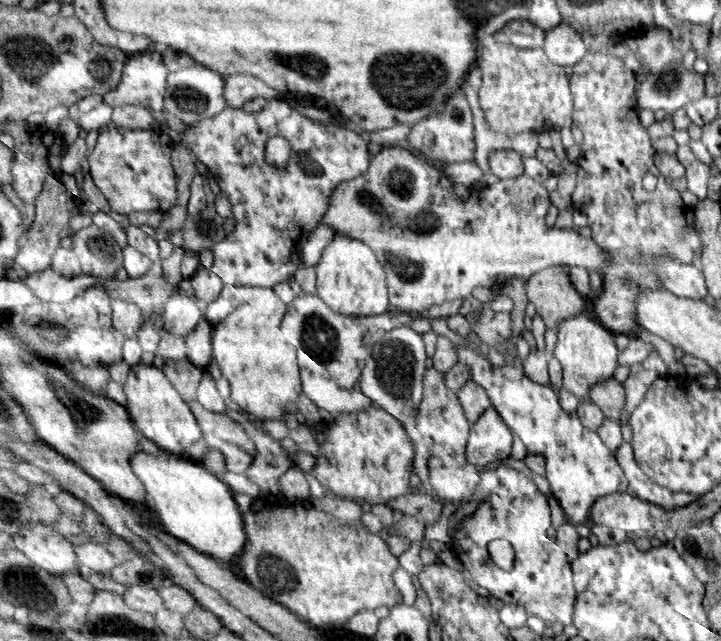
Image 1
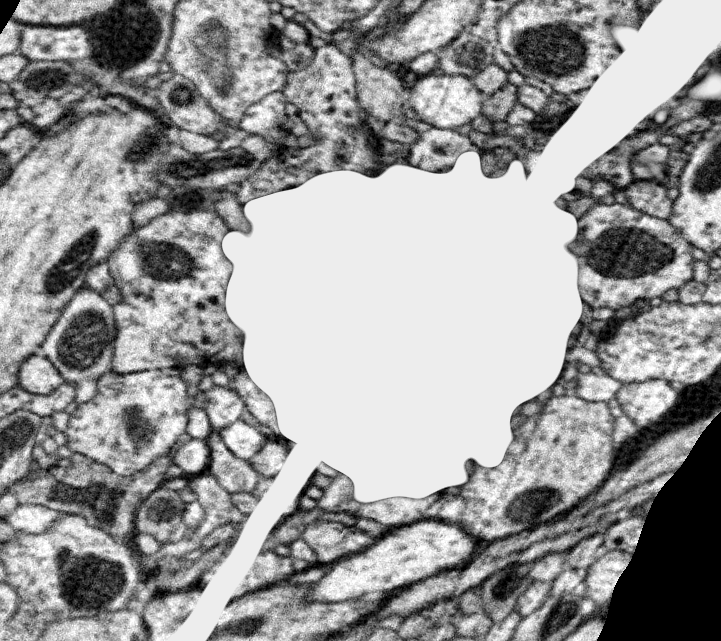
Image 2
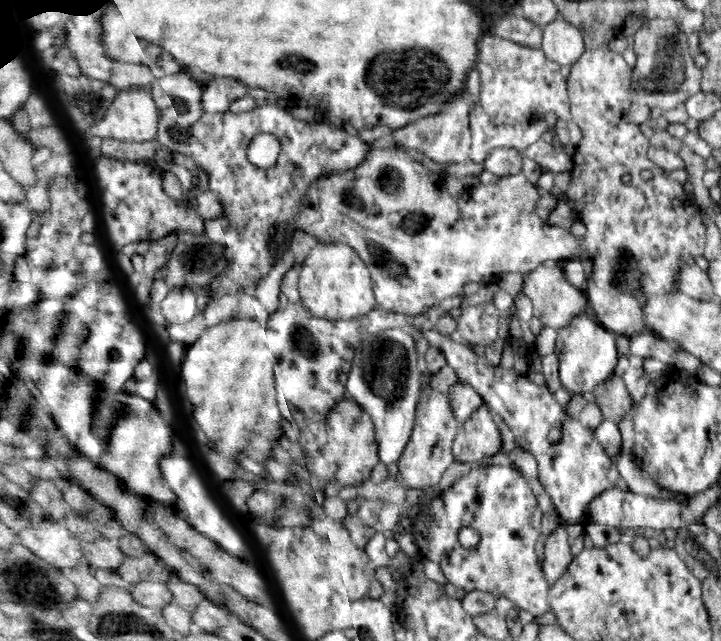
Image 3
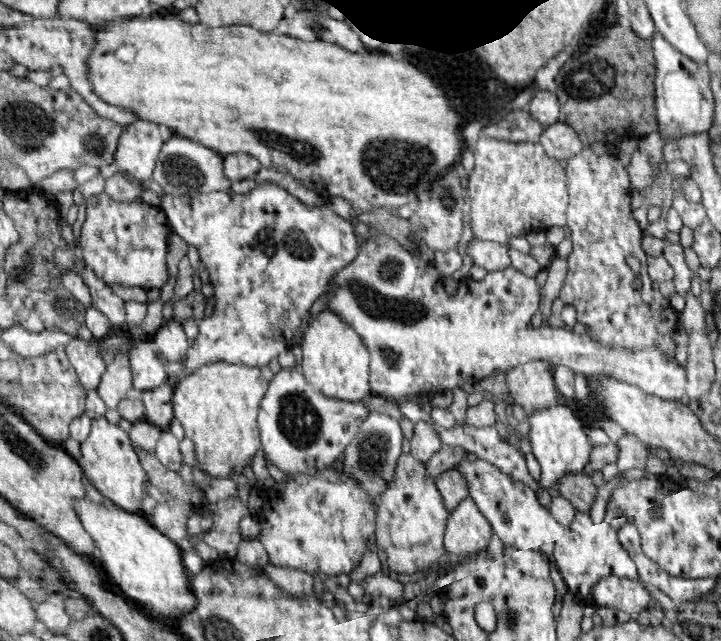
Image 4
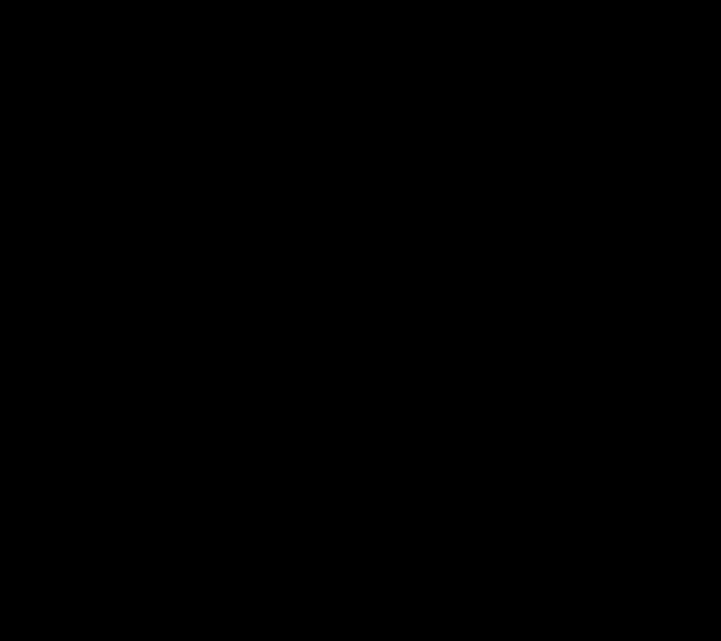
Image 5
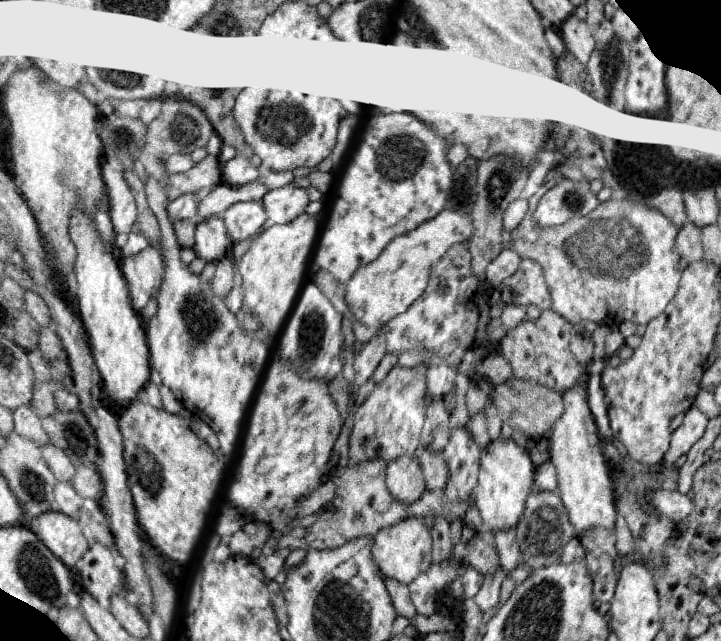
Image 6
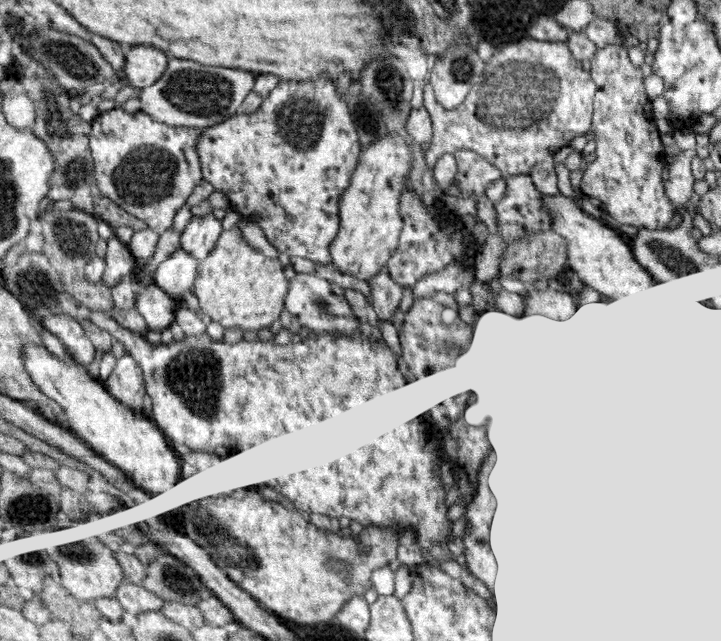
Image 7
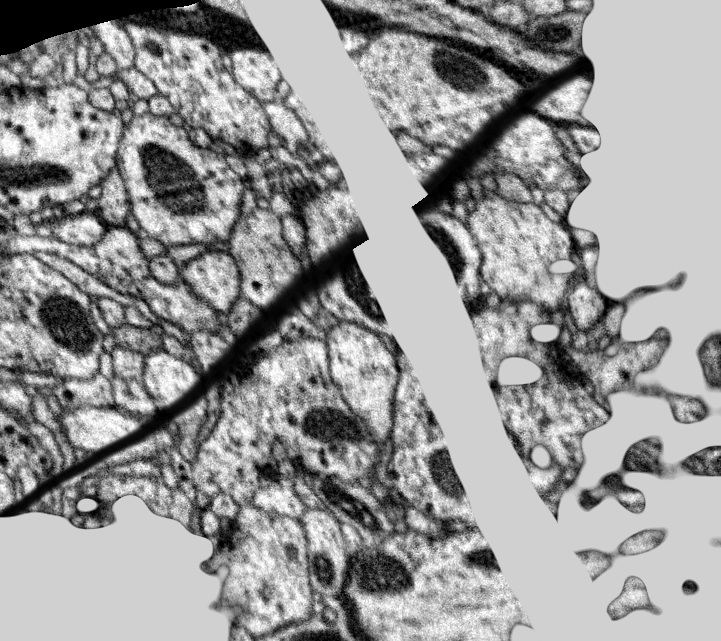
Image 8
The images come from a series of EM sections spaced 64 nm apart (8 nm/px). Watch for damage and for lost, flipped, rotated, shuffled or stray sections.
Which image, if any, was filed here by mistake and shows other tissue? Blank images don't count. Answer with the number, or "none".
none

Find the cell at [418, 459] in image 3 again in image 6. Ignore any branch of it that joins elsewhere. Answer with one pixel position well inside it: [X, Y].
[362, 505]

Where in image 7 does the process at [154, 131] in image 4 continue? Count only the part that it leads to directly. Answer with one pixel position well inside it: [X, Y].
[145, 66]

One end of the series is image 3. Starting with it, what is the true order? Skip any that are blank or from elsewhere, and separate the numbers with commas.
3, 1, 4, 8, 2, 6, 7

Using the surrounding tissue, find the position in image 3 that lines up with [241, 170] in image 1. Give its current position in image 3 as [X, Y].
[225, 173]

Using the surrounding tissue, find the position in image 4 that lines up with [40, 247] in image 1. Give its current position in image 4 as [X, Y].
[7, 300]

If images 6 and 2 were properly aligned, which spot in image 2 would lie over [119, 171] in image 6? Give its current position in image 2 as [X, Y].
[213, 564]

